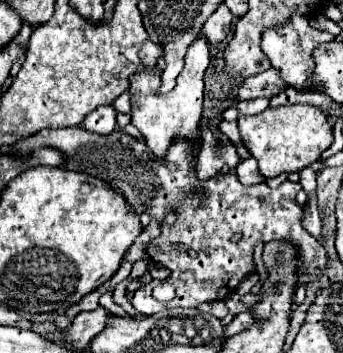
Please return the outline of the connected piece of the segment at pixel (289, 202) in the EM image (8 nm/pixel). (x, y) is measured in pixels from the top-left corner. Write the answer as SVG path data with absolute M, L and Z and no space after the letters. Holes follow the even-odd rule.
M62 129L62 131L52 131L50 135L50 141L48 145L60 145L58 149L64 151L66 155L66 165L64 169L70 169L70 171L82 171L82 173L88 173L92 177L98 177L102 181L108 181L112 183L112 189L116 189L118 193L122 193L126 197L126 201L136 209L136 213L148 213L150 217L154 217L156 221L162 221L166 217L166 213L170 211L178 211L178 221L172 225L172 229L168 227L168 235L170 235L170 245L160 249L160 241L152 241L152 245L156 245L154 251L150 251L152 259L164 267L170 267L170 277L166 279L168 283L172 283L176 287L176 297L168 303L160 303L160 301L134 301L132 299L132 305L134 309L140 313L140 315L146 315L148 313L156 313L156 311L162 311L166 307L198 307L200 303L204 301L220 301L220 299L226 299L230 293L236 291L236 285L252 273L254 269L254 245L258 241L274 241L274 239L286 239L290 243L294 243L298 249L300 249L300 267L298 267L298 277L302 281L302 275L306 273L308 277L310 275L320 275L324 269L326 269L326 251L324 247L310 235L304 231L302 227L302 207L296 203L296 195L298 191L302 189L300 183L292 183L292 181L284 181L280 187L276 189L270 189L266 183L260 183L260 185L254 185L254 187L244 187L236 173L226 173L226 175L218 175L218 177L212 177L208 181L204 181L204 191L206 191L206 203L202 205L200 203L200 189L202 189L202 181L196 177L196 161L194 161L194 155L192 155L192 147L188 141L184 139L176 139L172 143L172 147L168 149L168 155L166 159L158 159L150 153L150 149L144 145L144 139L136 141L134 137L130 137L128 133L122 133L122 131L114 131L112 135L108 137L100 137L96 133L88 133L82 129L82 137L78 139L74 129ZM192 183L198 185L198 191L194 193L192 191ZM234 233L242 233L242 239L238 243L232 243L230 237Z

